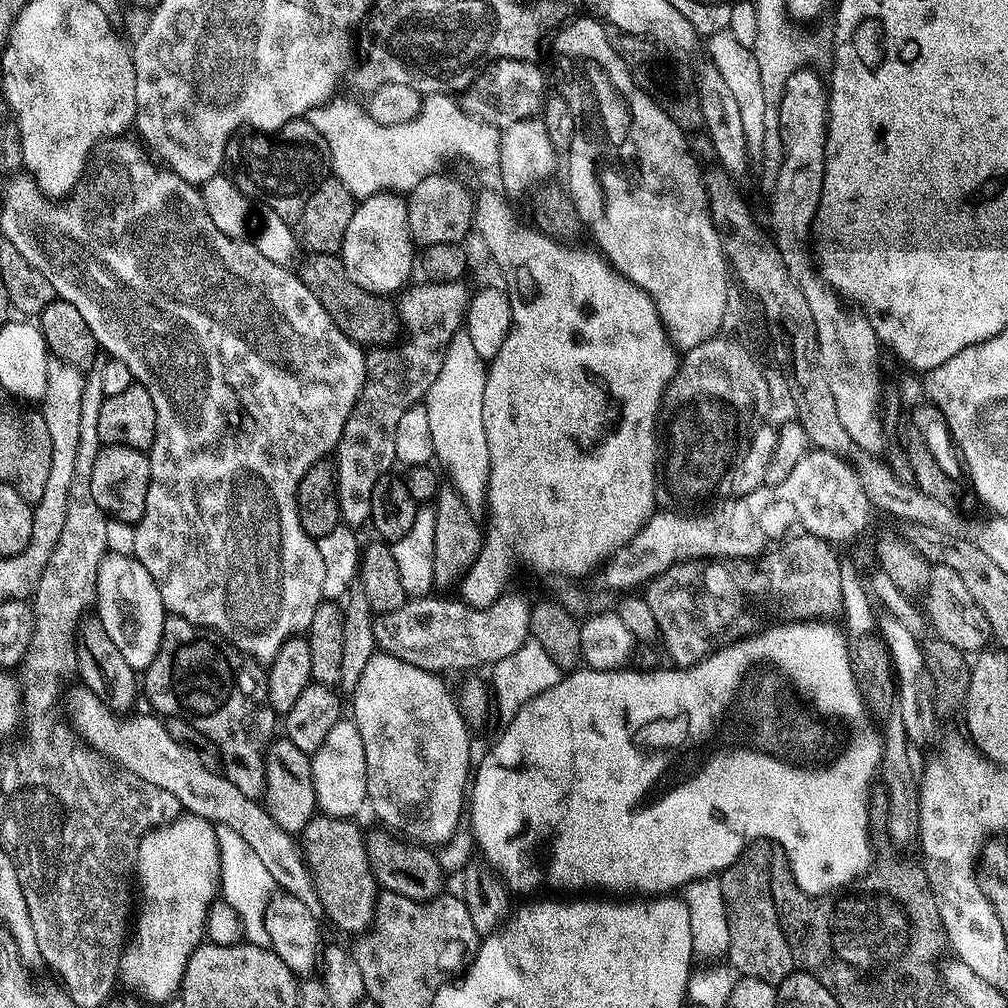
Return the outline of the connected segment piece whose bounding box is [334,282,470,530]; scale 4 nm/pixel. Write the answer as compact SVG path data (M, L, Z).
M423 283L405 287L398 296L399 323L403 334L405 332L408 337L397 348L372 346L367 349L364 385L354 402L354 410L350 410L350 418L346 418L346 426L342 426L342 438L334 449L340 519L355 530L369 523L374 482L389 475L396 464L394 433L398 431L398 421L410 406L421 403L430 386L434 386L446 350L466 320L470 299L467 283Z

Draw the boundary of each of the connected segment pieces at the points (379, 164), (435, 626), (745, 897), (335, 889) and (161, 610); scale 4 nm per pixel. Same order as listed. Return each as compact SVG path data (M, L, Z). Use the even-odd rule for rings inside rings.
M446 92L427 93L420 101L420 115L410 122L401 122L399 126L382 126L382 122L374 122L370 118L367 107L363 103L355 104L352 100L333 98L327 104L319 104L308 111L306 119L322 138L326 138L328 158L335 179L351 190L353 196L363 198L379 192L407 194L411 192L422 178L443 173L451 160L461 160L472 168L495 169L500 162L501 129L494 125L484 124L466 114L460 108L459 101Z
M429 594L419 598L409 599L402 607L393 612L383 613L382 619L376 624L376 642L377 645L383 651L389 652L394 658L402 658L402 662L410 662L410 666L418 666L422 670L427 672L435 672L437 674L445 674L444 672L456 672L459 668L480 668L485 666L491 666L497 664L502 658L510 658L510 654L514 654L514 650L518 650L527 644L530 639L530 633L532 631L532 613L534 611L533 605L528 605L528 600L524 596L511 596L511 594L505 594L499 596L494 603L488 608L474 608L471 603L465 602L463 599L457 598L457 600L439 600L439 595Z
M751 840L734 863L719 873L718 879L726 902L726 918L730 922L727 963L740 976L762 978L779 985L794 971L794 961L771 894L772 845L770 840Z
M317 814L299 833L298 844L308 873L312 876L312 884L316 887L323 915L328 915L334 927L359 934L372 923L378 885L370 870L364 846L365 833L352 823L356 822L342 816Z
M109 551L101 558L94 612L99 616L102 626L106 626L110 642L118 646L122 658L126 658L132 668L143 670L150 666L150 662L154 662L154 654L158 654L158 646L162 642L166 609L150 570L146 570L146 566L142 566L135 556Z

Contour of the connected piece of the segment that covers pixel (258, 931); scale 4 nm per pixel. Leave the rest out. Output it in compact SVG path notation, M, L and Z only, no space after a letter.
M225 824L215 825L216 841L220 851L220 891L223 903L229 904L240 916L244 926L243 939L250 944L263 948L270 945L270 934L266 934L266 914L277 891L274 878L270 878L270 870L262 866L258 854L243 840L235 830L230 830Z

